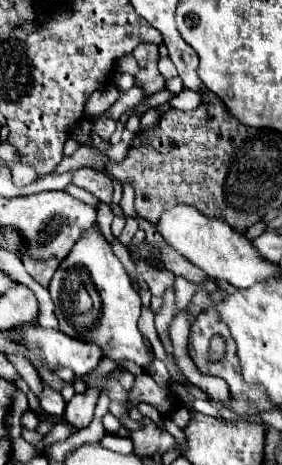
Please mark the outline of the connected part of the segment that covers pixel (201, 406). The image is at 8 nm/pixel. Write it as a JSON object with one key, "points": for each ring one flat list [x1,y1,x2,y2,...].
{"points":[[208,399,196,400,194,403,194,407,197,412,212,416,219,421,225,421,225,419,221,416,220,412,211,404]]}

